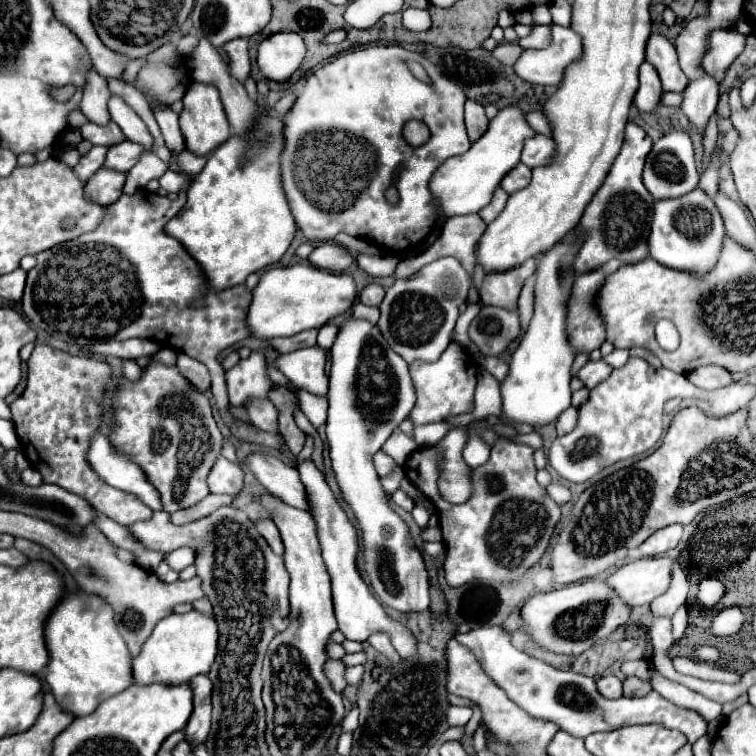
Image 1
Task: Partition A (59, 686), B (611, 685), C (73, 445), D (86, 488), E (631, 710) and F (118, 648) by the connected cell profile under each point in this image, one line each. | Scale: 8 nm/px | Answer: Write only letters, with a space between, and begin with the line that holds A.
A F
B
C D
E

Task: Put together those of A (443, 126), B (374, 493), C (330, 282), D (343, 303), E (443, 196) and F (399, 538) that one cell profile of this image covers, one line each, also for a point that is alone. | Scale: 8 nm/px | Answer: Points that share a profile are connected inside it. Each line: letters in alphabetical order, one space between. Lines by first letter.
A
B F
C D
E

